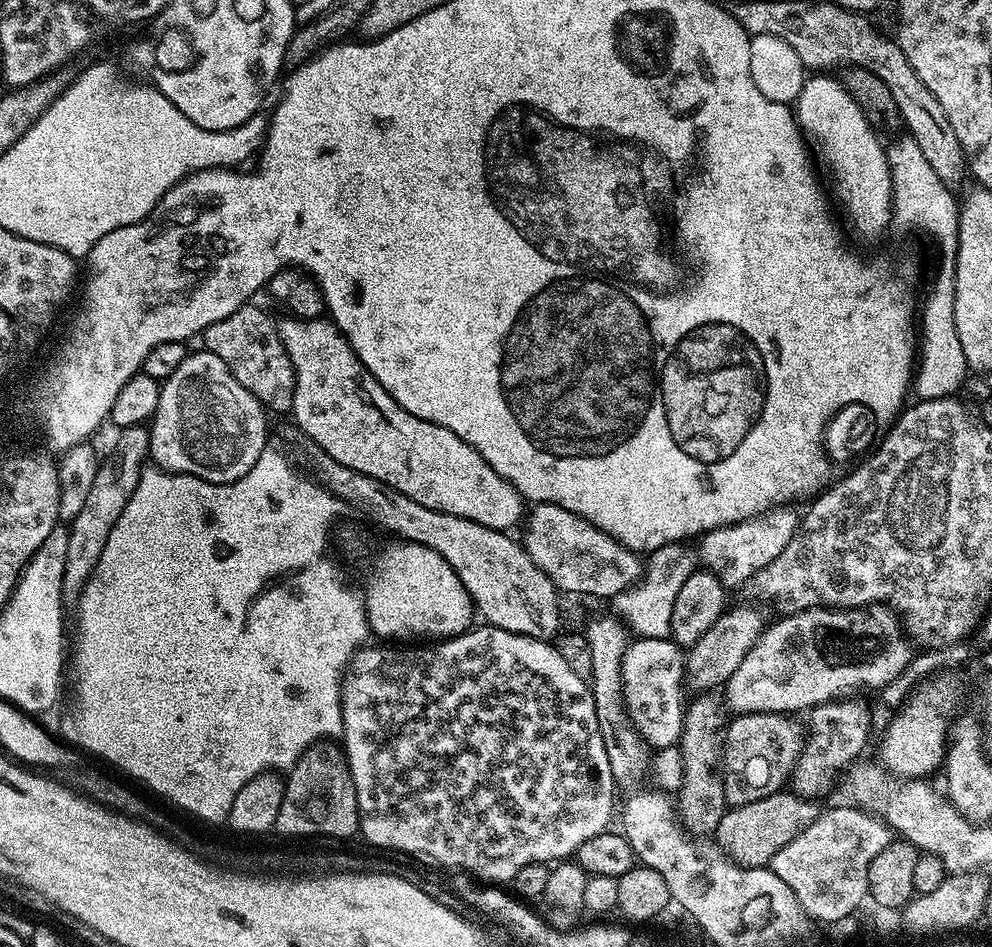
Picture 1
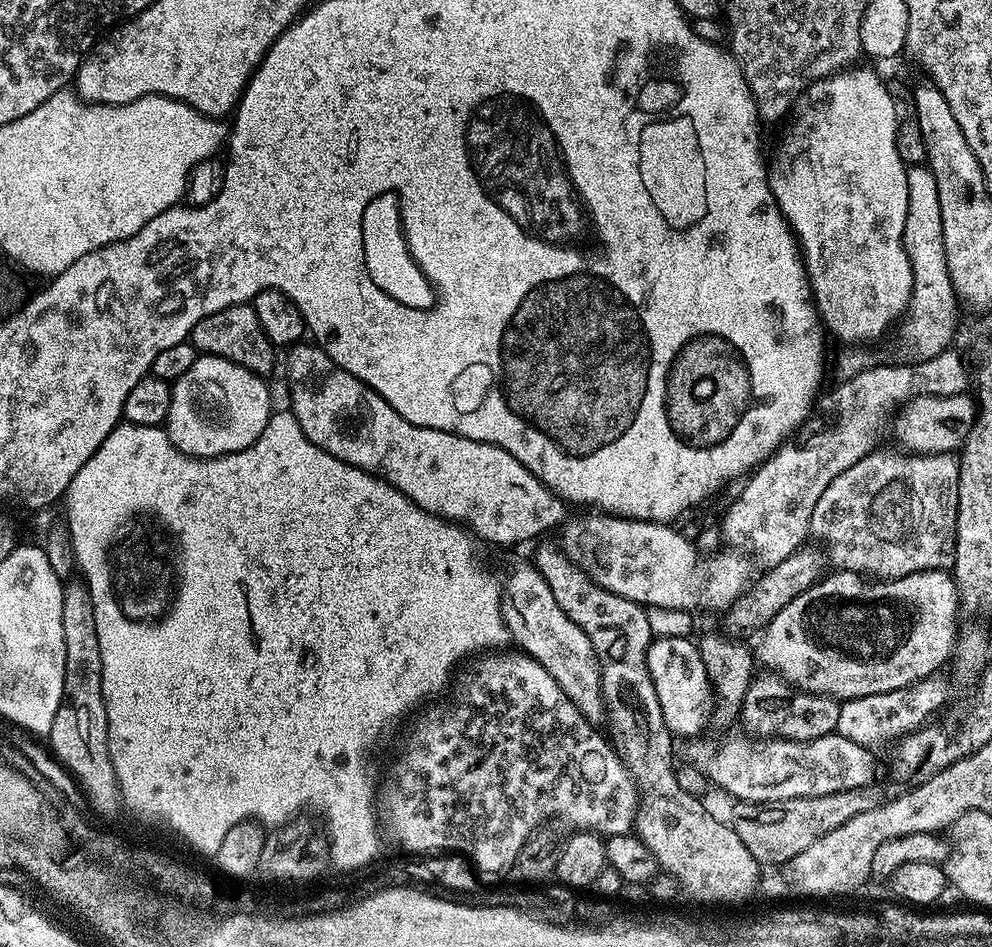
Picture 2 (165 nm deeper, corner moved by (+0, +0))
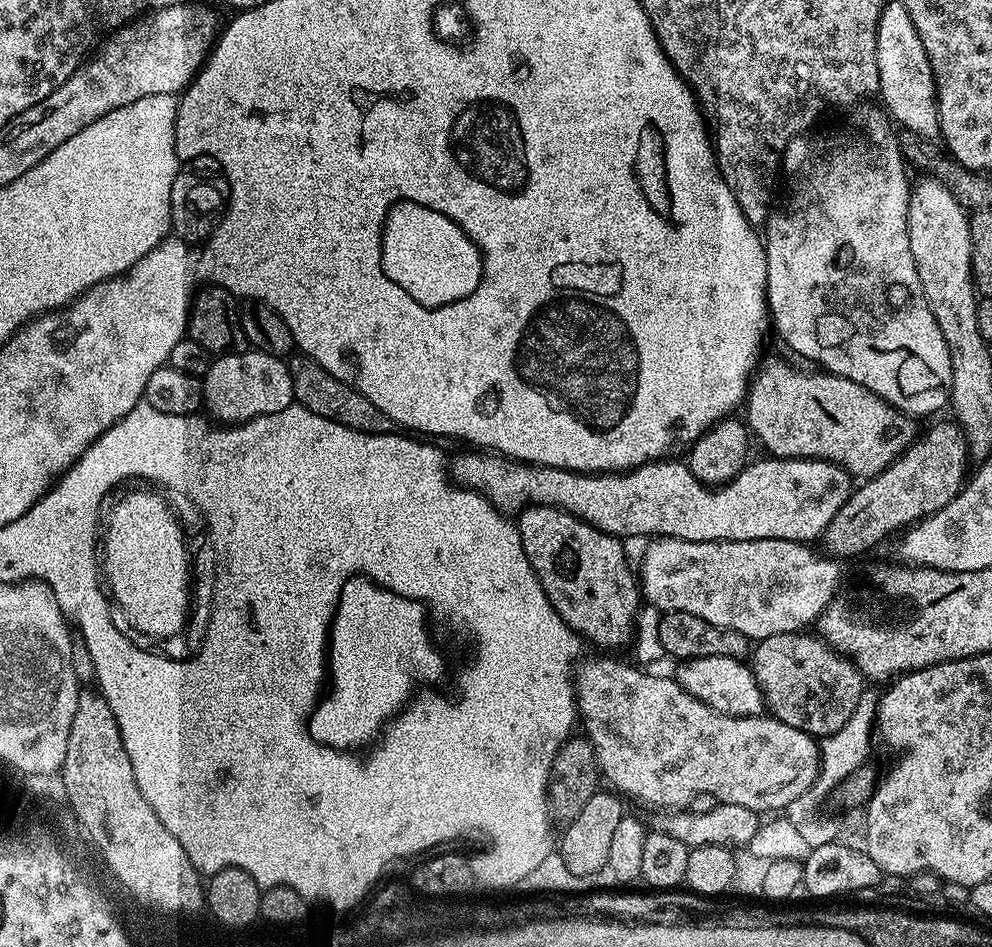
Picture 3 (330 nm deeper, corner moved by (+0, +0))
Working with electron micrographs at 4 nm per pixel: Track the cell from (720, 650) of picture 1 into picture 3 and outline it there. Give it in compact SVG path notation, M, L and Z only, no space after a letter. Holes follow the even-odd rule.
M951 419L944 420L941 424L936 424L928 433L913 440L912 446L907 448L886 470L879 472L877 476L865 479L864 484L857 487L848 495L848 500L834 514L830 526L826 526L822 537L824 543L823 551L836 558L844 556L860 556L863 552L871 550L875 544L880 544L891 532L899 533L907 529L918 520L923 520L926 516L932 516L942 506L949 504L960 489L966 483L966 472L964 476L964 459L969 459L968 443L964 441L964 431L960 425Z

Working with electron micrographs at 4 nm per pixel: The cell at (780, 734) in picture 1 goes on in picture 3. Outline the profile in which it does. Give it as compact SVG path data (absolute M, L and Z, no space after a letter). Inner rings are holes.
M801 630L770 634L770 638L759 641L751 649L750 667L764 695L767 711L775 719L781 720L786 726L794 726L794 730L802 730L807 736L823 738L846 725L850 714L854 713L854 708L858 705L859 696L866 690L866 680L847 656L836 652L819 635L807 636L806 633L807 631Z

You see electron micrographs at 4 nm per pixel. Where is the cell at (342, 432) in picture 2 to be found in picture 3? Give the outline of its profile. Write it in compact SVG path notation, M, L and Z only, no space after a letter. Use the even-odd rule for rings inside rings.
M468 450L472 452L464 452L456 461L451 461L450 476L455 483L462 488L472 488L475 492L481 492L499 512L505 514L516 514L521 510L533 504L545 504L548 508L560 508L563 512L569 512L572 516L577 516L579 520L586 521L590 526L594 526L598 530L602 530L611 536L627 538L627 536L644 536L643 538L659 538L669 536L670 538L678 538L686 542L718 542L719 540L733 540L734 542L750 542L751 540L793 540L799 544L805 542L814 542L823 537L826 526L830 526L830 522L834 518L834 514L838 514L838 510L842 510L842 506L848 500L848 495L854 491L853 477L845 468L839 464L834 464L830 460L782 460L779 458L763 458L764 460L754 459L746 463L744 468L736 477L727 484L719 487L708 487L694 476L688 468L687 463L681 462L676 458L665 458L663 460L649 460L646 464L639 464L637 468L633 468L626 472L571 472L565 468L541 468L534 464L526 464L518 460L510 460L507 456L501 454L493 454L488 450Z

